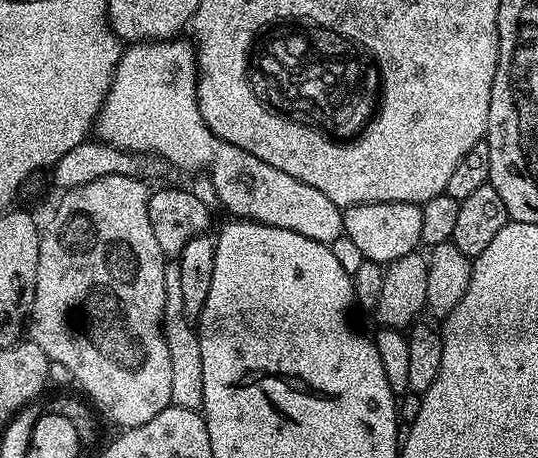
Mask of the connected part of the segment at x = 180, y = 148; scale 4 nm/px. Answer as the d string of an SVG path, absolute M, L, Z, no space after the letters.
M189 39L134 42L123 51L114 67L114 81L98 111L96 136L122 151L142 153L186 172L211 168L210 180L218 200L242 222L267 224L272 230L304 234L329 244L342 231L343 209L333 204L308 182L260 162L242 148L218 139L204 122L198 105L198 58Z

